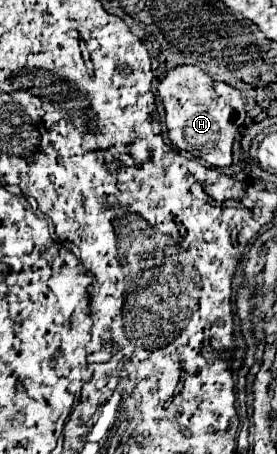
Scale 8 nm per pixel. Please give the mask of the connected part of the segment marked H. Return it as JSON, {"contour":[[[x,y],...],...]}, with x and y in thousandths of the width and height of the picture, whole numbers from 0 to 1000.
{"contour":[[[646,145],[603,159],[603,167],[581,176],[574,211],[596,229],[603,300],[625,322],[668,335],[726,335],[704,344],[733,344],[733,352],[762,366],[834,366],[841,308],[884,269],[877,216],[856,194],[762,176],[711,145]]]}

